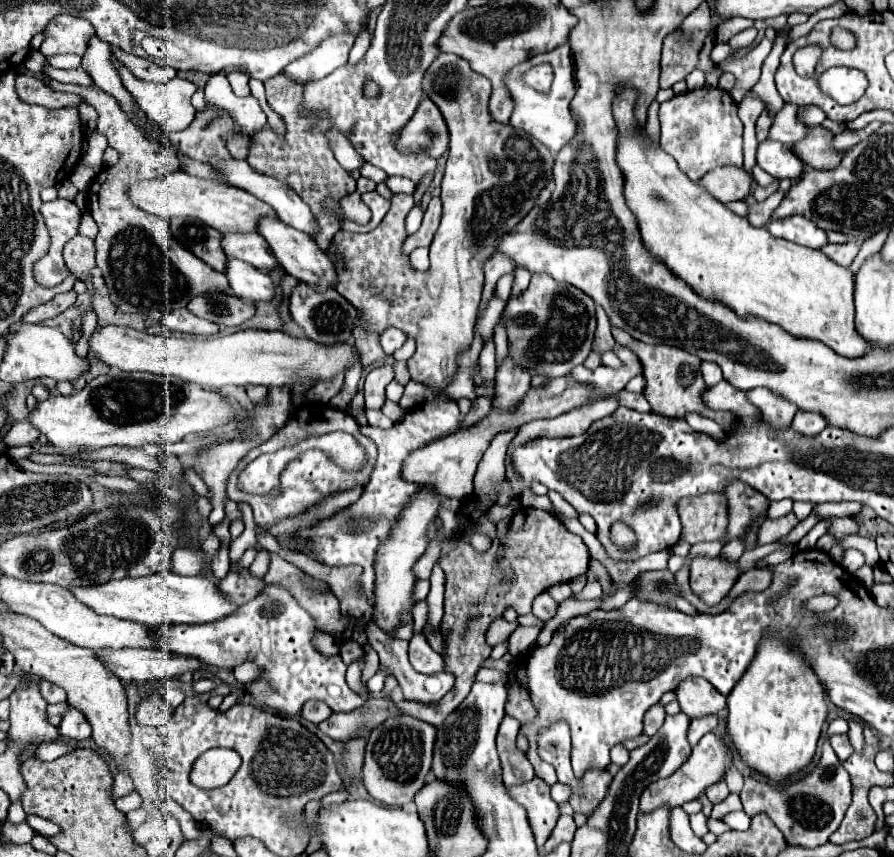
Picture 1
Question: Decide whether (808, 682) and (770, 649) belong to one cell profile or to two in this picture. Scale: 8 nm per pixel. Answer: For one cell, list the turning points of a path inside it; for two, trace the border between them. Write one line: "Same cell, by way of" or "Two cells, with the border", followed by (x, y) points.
Same cell, by way of (791, 665)

